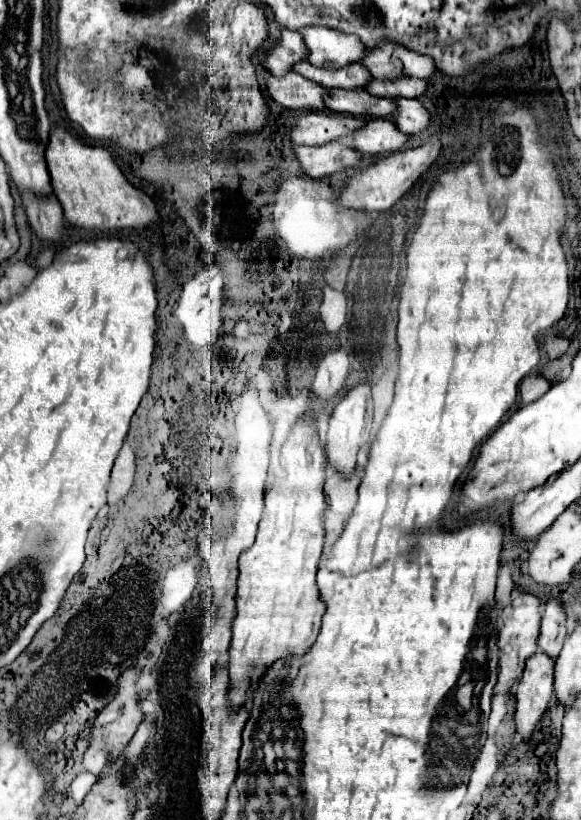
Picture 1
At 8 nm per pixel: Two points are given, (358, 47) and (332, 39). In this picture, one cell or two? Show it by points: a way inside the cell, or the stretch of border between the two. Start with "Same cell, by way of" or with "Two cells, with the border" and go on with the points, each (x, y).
Same cell, by way of (343, 48)

